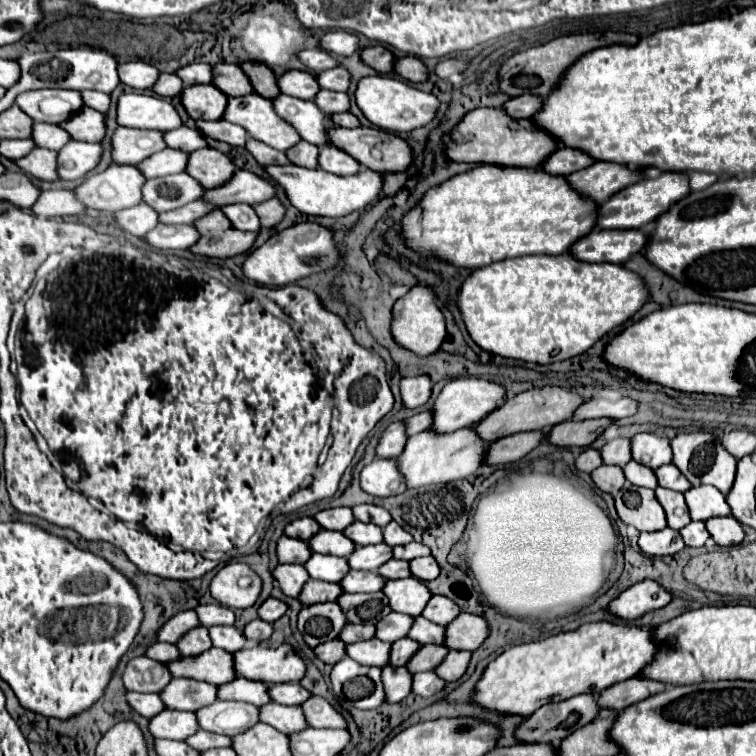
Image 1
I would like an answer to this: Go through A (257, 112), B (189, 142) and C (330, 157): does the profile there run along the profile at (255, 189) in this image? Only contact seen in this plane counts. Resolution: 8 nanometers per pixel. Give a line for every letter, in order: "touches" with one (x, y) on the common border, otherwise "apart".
A: apart
B: apart
C: apart

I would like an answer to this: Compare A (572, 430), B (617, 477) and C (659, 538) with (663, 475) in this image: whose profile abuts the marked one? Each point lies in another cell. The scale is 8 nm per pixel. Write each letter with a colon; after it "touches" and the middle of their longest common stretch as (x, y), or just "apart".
A: apart
B: apart
C: apart

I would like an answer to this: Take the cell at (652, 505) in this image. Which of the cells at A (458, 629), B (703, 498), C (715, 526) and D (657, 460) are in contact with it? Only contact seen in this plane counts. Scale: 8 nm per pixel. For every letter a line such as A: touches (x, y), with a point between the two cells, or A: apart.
A: apart
B: apart
C: apart
D: apart

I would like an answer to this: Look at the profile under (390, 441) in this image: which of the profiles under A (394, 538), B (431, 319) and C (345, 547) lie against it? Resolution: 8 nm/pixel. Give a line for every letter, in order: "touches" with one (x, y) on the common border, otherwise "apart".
A: apart
B: apart
C: apart

